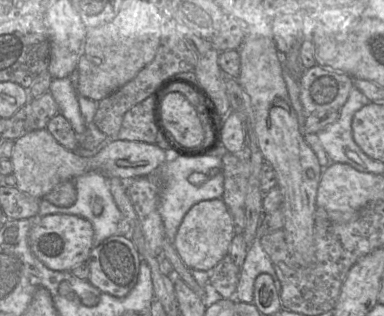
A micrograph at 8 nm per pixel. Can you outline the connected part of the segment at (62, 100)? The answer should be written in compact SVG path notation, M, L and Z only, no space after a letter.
M70 78L53 79L49 92L57 104L58 113L69 121L77 135L82 135L85 132L84 119Z

